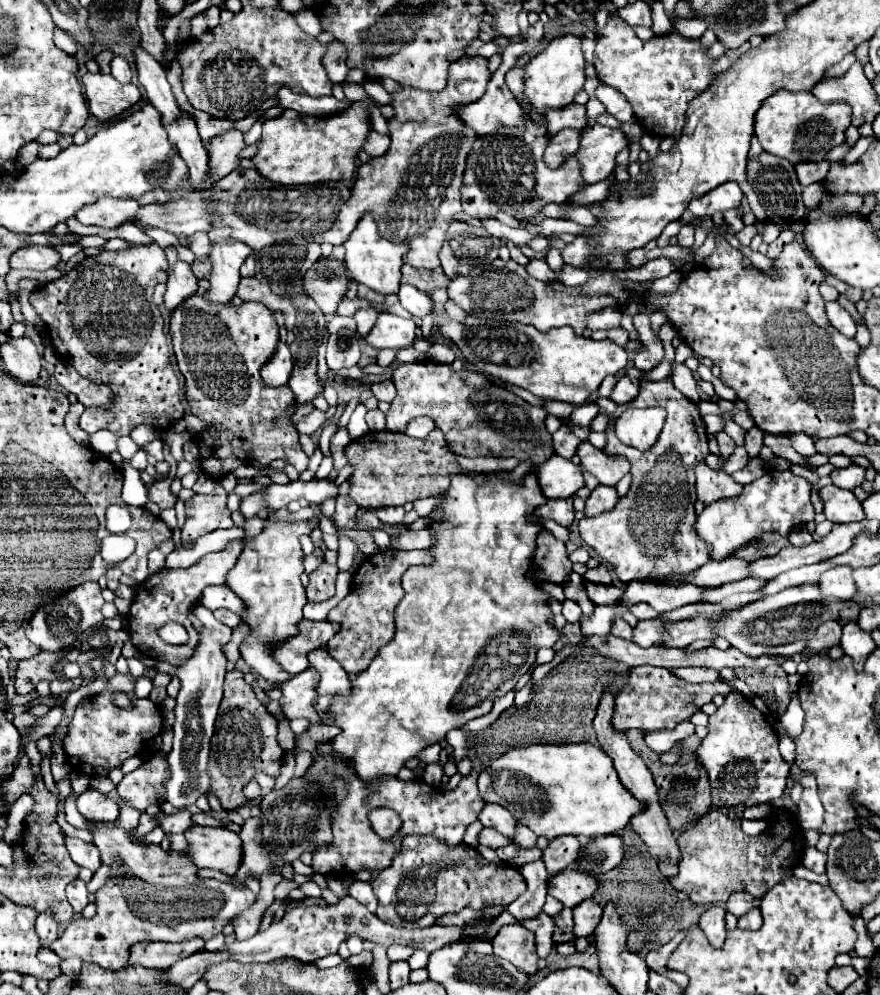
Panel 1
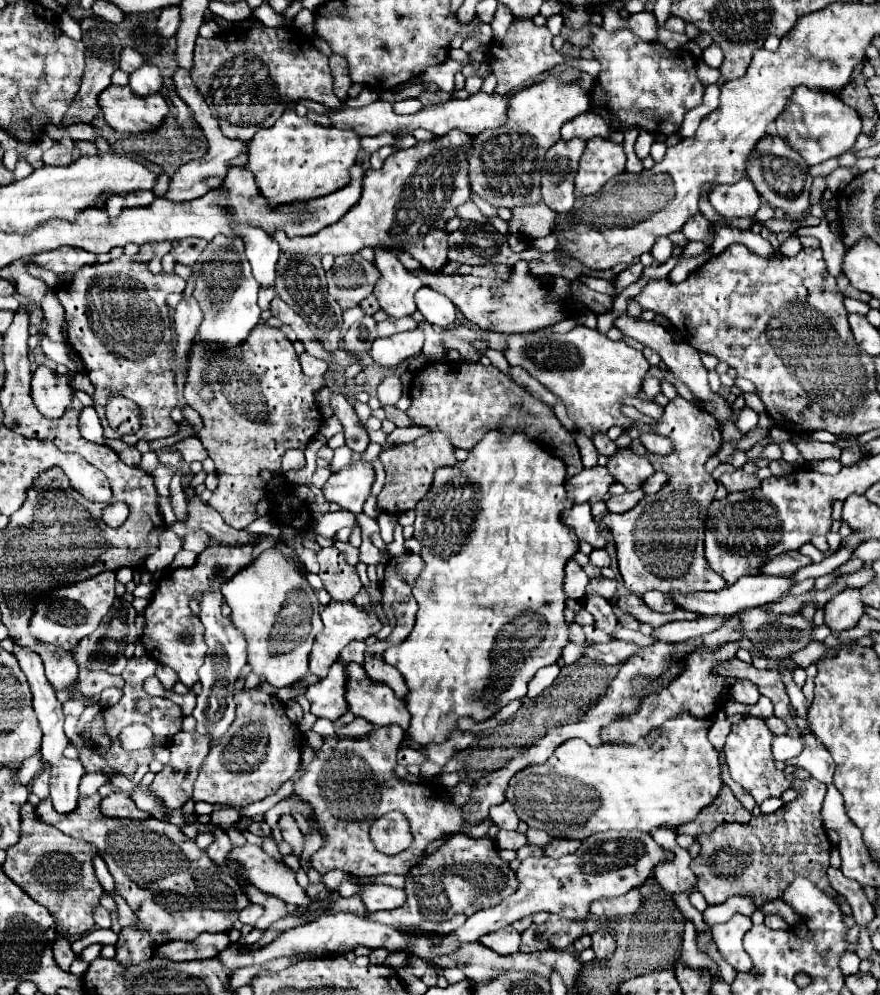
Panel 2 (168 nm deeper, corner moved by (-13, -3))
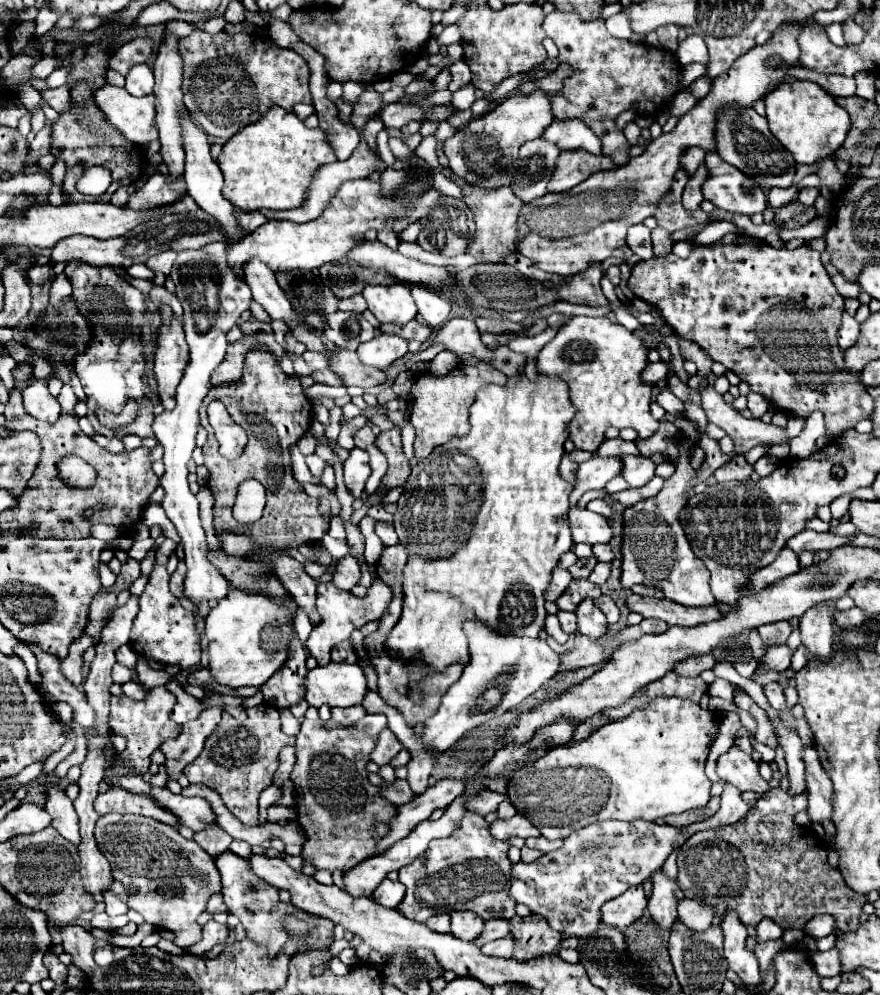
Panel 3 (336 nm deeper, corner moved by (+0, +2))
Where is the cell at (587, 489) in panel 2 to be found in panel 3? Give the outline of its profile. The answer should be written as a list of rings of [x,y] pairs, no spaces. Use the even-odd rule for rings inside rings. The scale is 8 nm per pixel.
[[[592,456],[588,462],[580,464],[576,470],[576,486],[569,496],[570,507],[574,506],[580,496],[588,490],[602,490],[608,480],[618,476],[622,470],[620,458],[602,458],[602,456]]]

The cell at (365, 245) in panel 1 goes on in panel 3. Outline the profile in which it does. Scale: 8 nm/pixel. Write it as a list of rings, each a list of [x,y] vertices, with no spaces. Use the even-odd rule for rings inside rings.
[[[402,284],[366,286],[362,296],[368,302],[368,310],[372,310],[380,324],[394,322],[398,326],[404,326],[418,314],[410,290]]]

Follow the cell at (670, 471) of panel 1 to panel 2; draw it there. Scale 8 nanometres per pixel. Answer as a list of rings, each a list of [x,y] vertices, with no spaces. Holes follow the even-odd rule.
[[[679,395],[679,397],[675,397],[673,401],[669,401],[665,405],[665,413],[661,417],[661,423],[657,427],[653,427],[653,431],[657,435],[671,437],[673,451],[669,455],[655,455],[655,453],[649,453],[645,447],[641,447],[641,443],[639,443],[639,429],[635,429],[633,433],[631,431],[625,431],[625,433],[629,433],[629,437],[635,437],[631,449],[635,453],[639,453],[639,455],[645,455],[651,461],[651,465],[655,467],[655,471],[669,473],[671,475],[671,481],[659,493],[649,495],[641,503],[637,503],[637,507],[633,507],[629,513],[621,513],[621,515],[607,513],[605,519],[601,521],[603,525],[607,525],[611,529],[611,535],[615,539],[617,559],[619,559],[619,571],[623,575],[625,587],[631,593],[635,593],[635,595],[643,595],[649,589],[659,589],[659,591],[671,591],[673,589],[673,591],[681,591],[681,593],[721,591],[725,587],[725,579],[721,579],[721,575],[715,573],[709,567],[709,563],[707,563],[707,559],[703,555],[705,511],[711,505],[711,501],[715,499],[715,489],[717,489],[715,479],[705,471],[703,465],[721,447],[719,423],[717,423],[717,419],[713,419],[713,415],[709,415],[707,411],[699,409],[697,405],[693,405],[691,401],[687,401],[687,399],[683,399]]]

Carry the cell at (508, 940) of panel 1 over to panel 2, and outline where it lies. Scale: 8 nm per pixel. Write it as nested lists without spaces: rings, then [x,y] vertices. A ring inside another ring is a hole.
[[[511,925],[503,927],[499,931],[487,933],[479,939],[481,945],[497,951],[499,955],[509,955],[509,953],[517,953],[519,951],[519,943],[521,943],[521,933],[517,933]]]

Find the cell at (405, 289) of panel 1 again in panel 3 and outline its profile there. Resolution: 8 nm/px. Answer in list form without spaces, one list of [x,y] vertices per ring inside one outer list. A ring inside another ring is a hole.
[[[414,286],[410,290],[416,306],[418,306],[418,312],[422,314],[422,318],[426,320],[428,326],[432,328],[440,328],[448,322],[448,316],[450,316],[450,302],[446,302],[446,298],[426,290],[426,288],[418,288]]]

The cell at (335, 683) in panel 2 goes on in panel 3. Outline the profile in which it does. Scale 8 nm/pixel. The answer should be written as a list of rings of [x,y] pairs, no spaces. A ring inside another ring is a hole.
[[[330,662],[318,666],[306,674],[306,694],[304,700],[320,708],[322,704],[334,706],[356,706],[366,696],[366,678],[358,664],[338,664]]]

